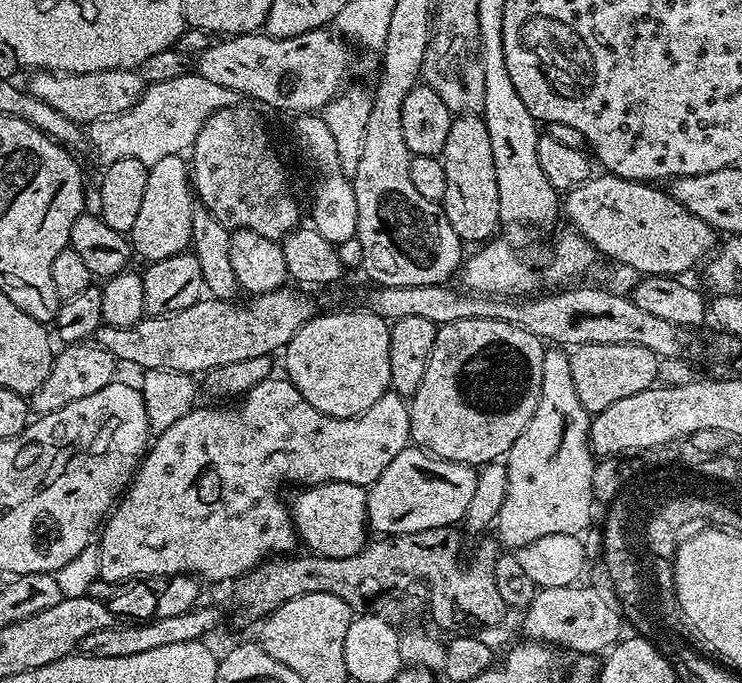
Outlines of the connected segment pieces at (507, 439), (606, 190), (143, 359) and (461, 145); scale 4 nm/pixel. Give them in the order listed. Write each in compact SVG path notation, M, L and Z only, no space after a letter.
M459 320L437 327L426 374L410 398L411 443L443 460L483 466L507 457L542 394L545 341L501 320Z
M596 174L566 193L562 212L601 257L609 256L633 268L636 274L679 277L684 274L680 272L690 271L717 247L718 233L660 188L639 180Z
M285 286L273 292L253 295L249 304L230 300L201 298L194 306L169 316L145 315L134 326L110 326L102 323L94 335L94 343L106 350L121 365L137 364L140 370L161 368L189 374L207 374L230 362L246 362L246 358L271 357L288 347L290 338L302 330L307 320L317 315L318 308L308 304L307 291Z
M460 114L450 126L450 135L442 153L446 172L445 196L442 207L454 234L462 242L487 242L501 227L498 214L498 178L494 178L494 150L490 150L490 134L483 119L476 114Z

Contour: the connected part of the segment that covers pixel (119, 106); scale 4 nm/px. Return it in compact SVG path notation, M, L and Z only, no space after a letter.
M130 68L97 72L36 70L26 83L26 91L34 98L46 102L46 106L54 106L54 110L66 114L66 118L70 118L75 124L87 126L96 120L105 120L108 116L117 116L130 110L146 87L146 80L140 74Z

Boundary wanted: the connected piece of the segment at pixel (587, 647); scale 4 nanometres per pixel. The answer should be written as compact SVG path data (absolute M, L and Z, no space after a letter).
M558 586L541 588L536 592L536 601L524 616L524 632L529 641L543 642L549 646L561 644L572 654L596 656L609 651L621 639L620 631L626 628L620 600L611 587L604 586L599 592L596 588L581 586Z

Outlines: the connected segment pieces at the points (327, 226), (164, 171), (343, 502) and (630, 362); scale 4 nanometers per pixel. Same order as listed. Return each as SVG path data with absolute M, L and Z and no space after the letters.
M300 114L295 117L296 125L292 132L296 135L296 144L304 151L308 160L313 160L322 171L328 172L316 184L316 197L312 200L311 227L322 234L334 245L353 239L358 226L358 202L352 189L352 181L339 169L338 148L334 146L334 134L330 134L330 126L326 126L323 115Z
M183 155L167 156L148 169L142 206L130 233L132 251L144 262L170 258L192 243L192 205L194 189L190 183L190 164Z
M330 481L329 484L314 484L303 489L304 492L294 504L294 523L299 536L309 553L326 558L350 558L350 554L358 554L370 540L368 527L368 494L363 484Z
M582 344L571 353L572 373L574 374L574 390L578 390L578 398L582 398L582 406L590 414L606 410L614 402L621 401L638 391L651 388L658 380L658 358L646 346L633 344Z

